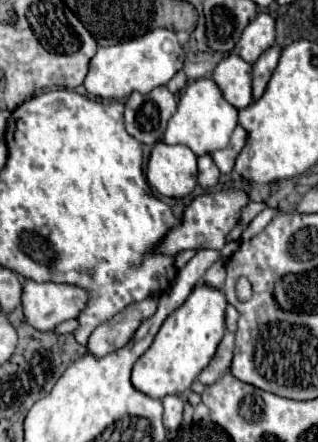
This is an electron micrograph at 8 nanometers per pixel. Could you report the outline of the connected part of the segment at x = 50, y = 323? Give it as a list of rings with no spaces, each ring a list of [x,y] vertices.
[[[29,279],[23,285],[21,303],[29,325],[49,331],[81,315],[89,303],[89,291],[69,283],[35,283]]]

